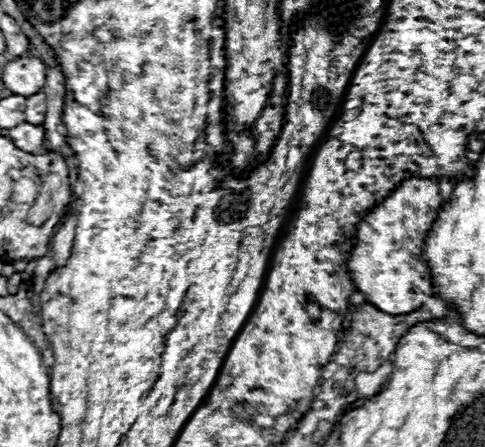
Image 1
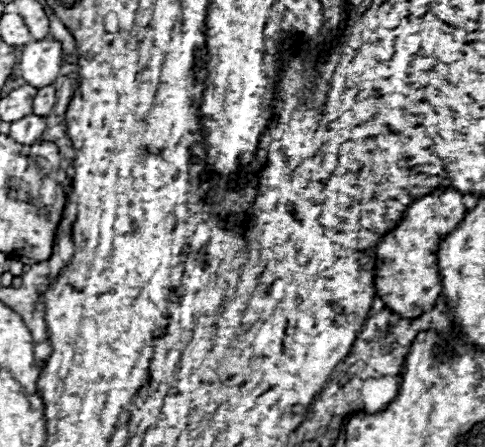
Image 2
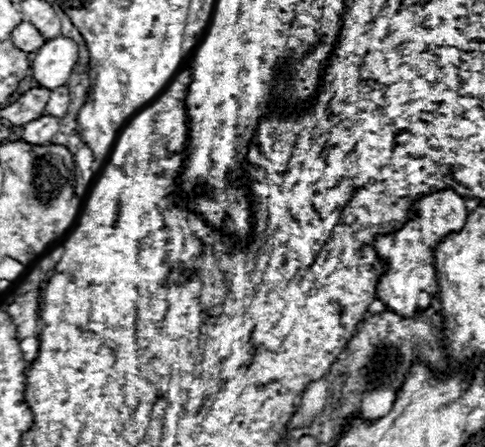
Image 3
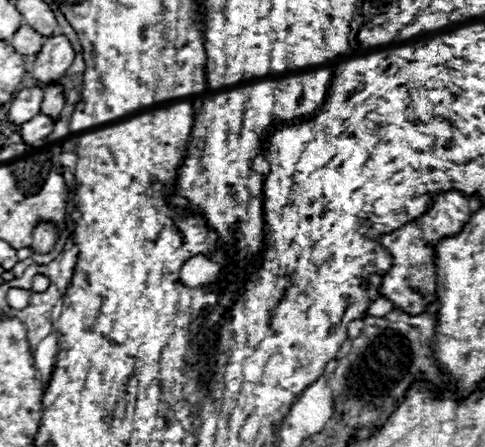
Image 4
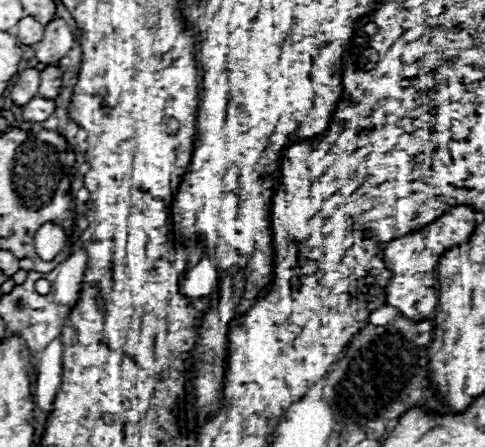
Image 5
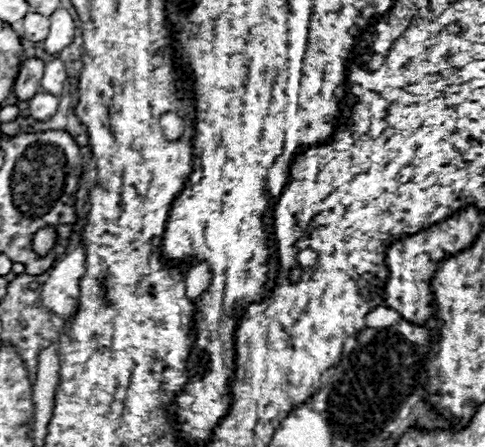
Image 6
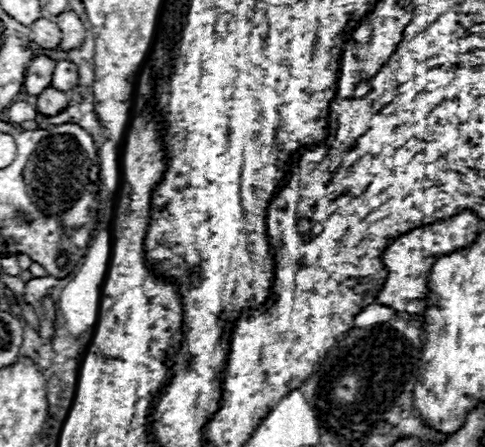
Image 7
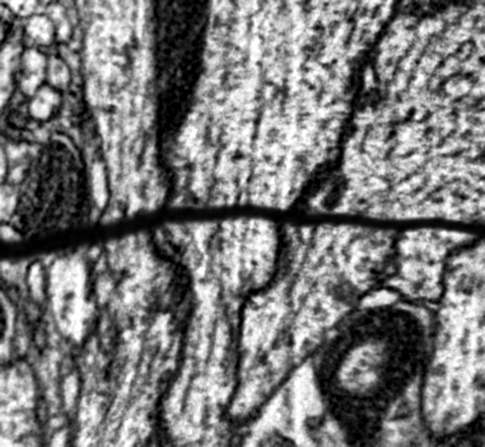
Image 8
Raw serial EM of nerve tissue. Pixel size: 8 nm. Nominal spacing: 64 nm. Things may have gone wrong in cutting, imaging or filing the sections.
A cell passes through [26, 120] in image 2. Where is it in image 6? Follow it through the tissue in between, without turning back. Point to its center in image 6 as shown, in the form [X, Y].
[43, 107]

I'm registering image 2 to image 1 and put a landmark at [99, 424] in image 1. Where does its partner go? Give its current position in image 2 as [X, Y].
[88, 413]

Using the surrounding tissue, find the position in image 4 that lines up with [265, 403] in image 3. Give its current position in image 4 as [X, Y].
[268, 402]

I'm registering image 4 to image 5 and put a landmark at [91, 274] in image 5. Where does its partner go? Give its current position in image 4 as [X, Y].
[89, 267]

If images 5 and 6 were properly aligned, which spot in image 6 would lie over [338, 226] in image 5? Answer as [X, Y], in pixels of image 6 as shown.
[338, 221]

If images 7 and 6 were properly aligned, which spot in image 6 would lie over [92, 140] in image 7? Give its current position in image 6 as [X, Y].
[79, 143]

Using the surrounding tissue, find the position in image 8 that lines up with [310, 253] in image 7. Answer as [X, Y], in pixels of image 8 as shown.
[312, 237]

